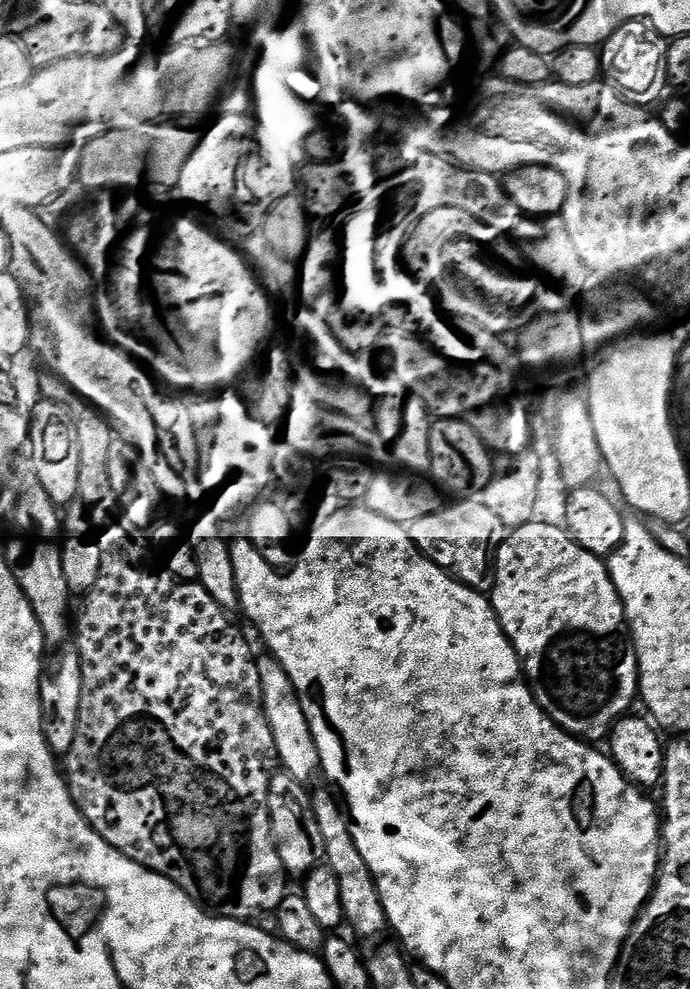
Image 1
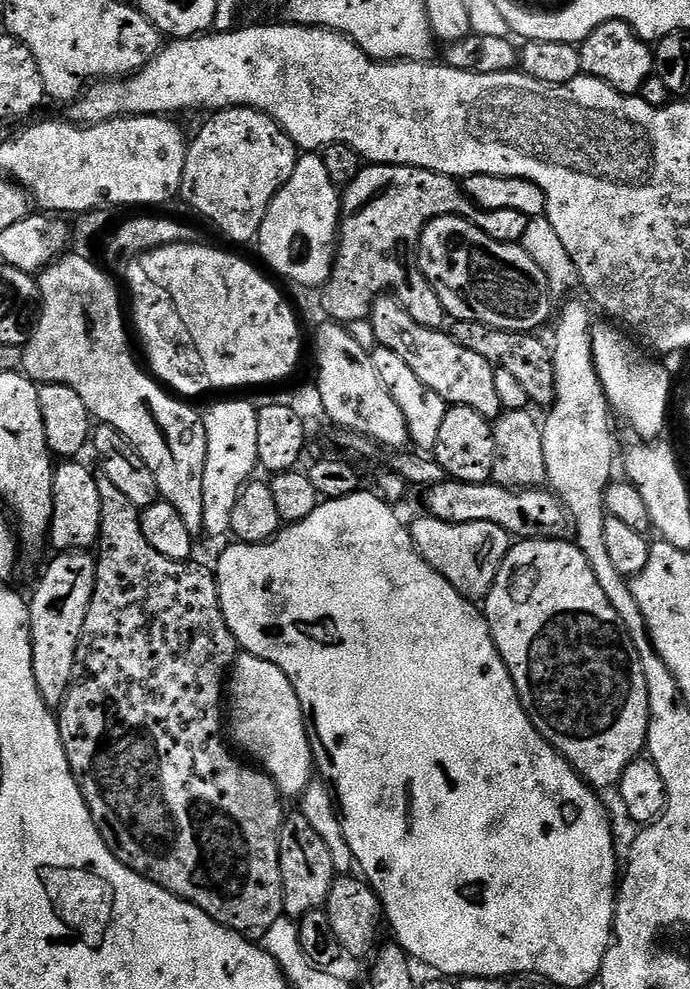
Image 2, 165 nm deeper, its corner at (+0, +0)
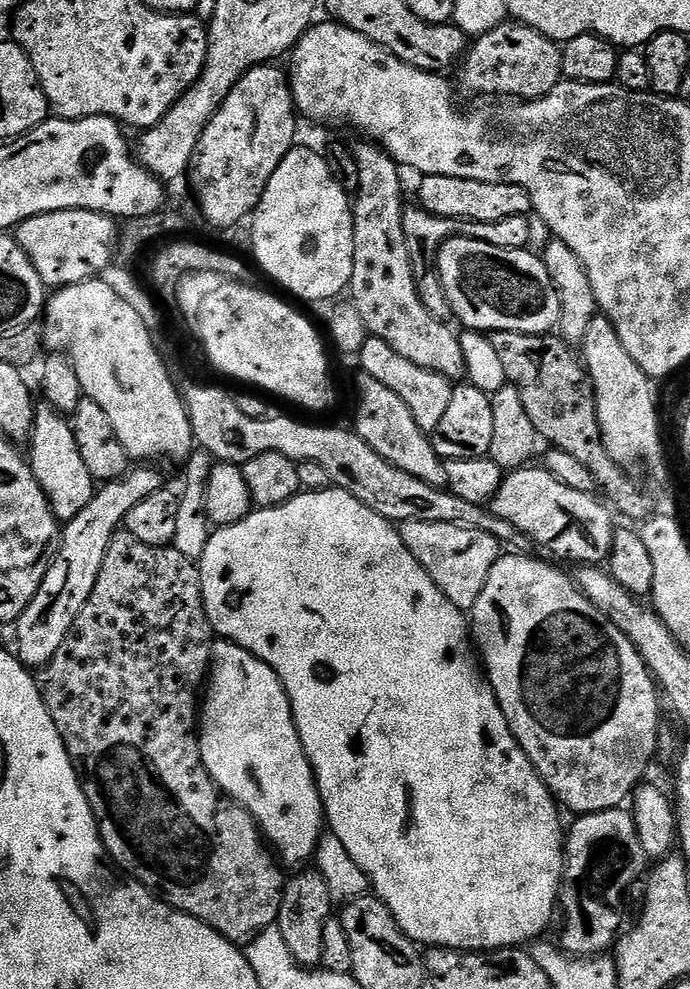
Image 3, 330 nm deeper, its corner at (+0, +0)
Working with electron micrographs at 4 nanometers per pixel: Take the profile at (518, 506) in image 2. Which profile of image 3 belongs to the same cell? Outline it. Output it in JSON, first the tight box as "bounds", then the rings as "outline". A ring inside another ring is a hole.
{"bounds":[491,466,616,566],"outline":[[[542,466],[534,467],[520,467],[505,475],[498,494],[492,499],[491,512],[510,522],[521,537],[529,536],[536,544],[552,544],[553,554],[564,560],[577,560],[575,563],[580,566],[603,565],[612,555],[616,533],[613,513],[599,499],[596,501],[595,495],[570,490],[570,486],[558,482]]]}

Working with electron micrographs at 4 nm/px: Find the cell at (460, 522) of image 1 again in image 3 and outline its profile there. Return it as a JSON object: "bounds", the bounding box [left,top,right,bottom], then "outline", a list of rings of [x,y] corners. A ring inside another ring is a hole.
{"bounds":[398,520,502,610],"outline":[[[405,520],[398,531],[410,554],[414,554],[426,574],[434,578],[438,590],[442,590],[442,594],[446,594],[454,606],[471,610],[478,602],[478,594],[482,594],[486,586],[486,578],[490,578],[494,562],[502,555],[500,541],[482,530],[462,530],[462,526],[438,522]]]}

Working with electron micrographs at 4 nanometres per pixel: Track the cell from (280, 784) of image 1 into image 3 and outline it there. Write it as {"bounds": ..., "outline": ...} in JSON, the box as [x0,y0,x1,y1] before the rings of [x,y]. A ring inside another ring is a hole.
{"bounds":[275,870,334,970],"outline":[[[300,870],[296,877],[289,879],[284,885],[284,897],[282,898],[282,906],[280,907],[280,913],[275,922],[275,927],[279,928],[280,933],[282,934],[283,940],[286,942],[286,950],[288,953],[295,958],[295,960],[300,963],[300,967],[305,970],[315,969],[317,966],[322,965],[322,942],[323,935],[325,933],[326,922],[330,919],[333,919],[334,912],[332,912],[332,888],[328,885],[328,880],[320,872],[304,872],[308,870]]]}

